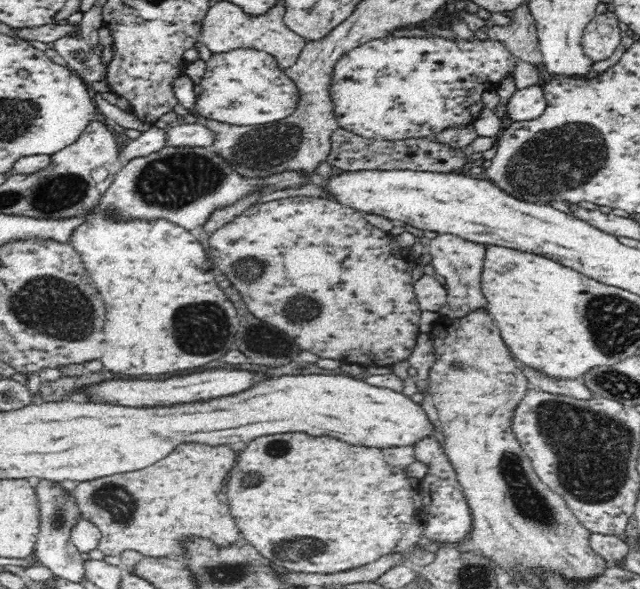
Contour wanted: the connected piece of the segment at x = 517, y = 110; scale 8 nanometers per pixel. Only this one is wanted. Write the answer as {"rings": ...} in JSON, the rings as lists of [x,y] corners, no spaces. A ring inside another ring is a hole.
{"rings":[[[542,85],[520,88],[514,92],[507,103],[508,122],[534,120],[542,116],[547,100]]]}

